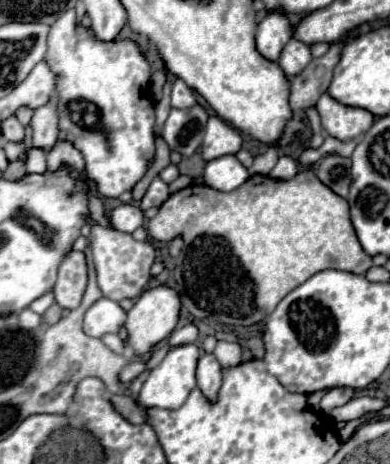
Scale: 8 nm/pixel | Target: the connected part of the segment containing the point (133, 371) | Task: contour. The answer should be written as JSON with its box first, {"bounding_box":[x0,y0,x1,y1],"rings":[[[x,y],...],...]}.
{"bounding_box":[121,362,147,382],"rings":[[[131,362],[131,364],[127,364],[125,368],[123,368],[123,372],[121,372],[121,380],[123,382],[131,382],[131,380],[135,380],[141,372],[145,372],[147,370],[147,364],[145,362]]]}

